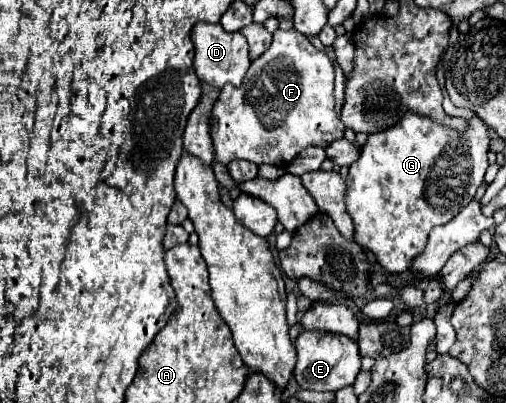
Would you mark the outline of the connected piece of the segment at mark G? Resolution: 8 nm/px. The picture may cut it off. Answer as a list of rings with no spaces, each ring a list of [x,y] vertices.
[[[406,114],[396,126],[392,126],[390,130],[384,130],[380,134],[372,134],[368,136],[368,142],[362,146],[362,152],[360,152],[360,158],[350,166],[350,172],[348,172],[348,178],[346,178],[346,212],[350,214],[352,218],[352,224],[354,224],[354,242],[360,244],[362,248],[368,248],[378,264],[386,270],[386,272],[392,272],[392,274],[398,274],[398,272],[404,272],[412,266],[412,260],[416,258],[416,254],[420,254],[426,244],[428,244],[428,234],[430,230],[436,226],[436,224],[446,224],[450,222],[464,206],[468,206],[468,202],[472,202],[474,194],[476,194],[476,188],[484,182],[484,174],[486,174],[486,168],[488,168],[488,152],[490,148],[490,138],[488,138],[488,126],[480,120],[480,118],[472,118],[470,120],[470,128],[464,132],[464,134],[458,134],[456,130],[450,130],[450,128],[444,128],[436,122],[432,122],[430,118],[424,118],[424,116],[418,116],[418,114]]]

